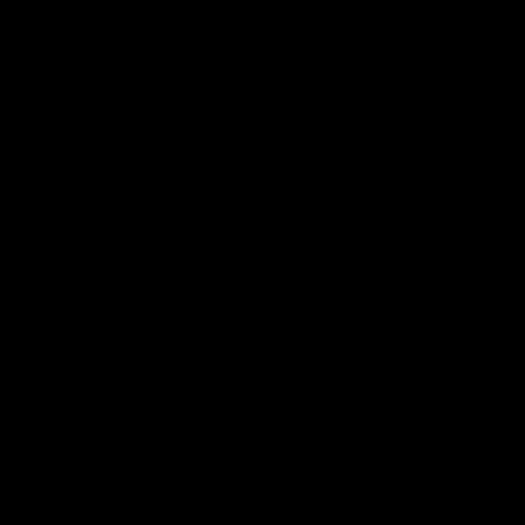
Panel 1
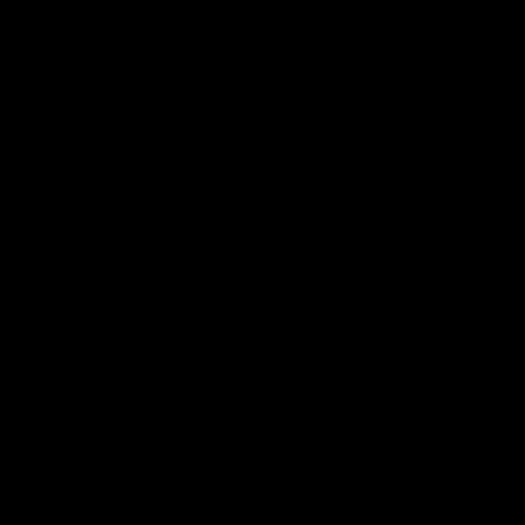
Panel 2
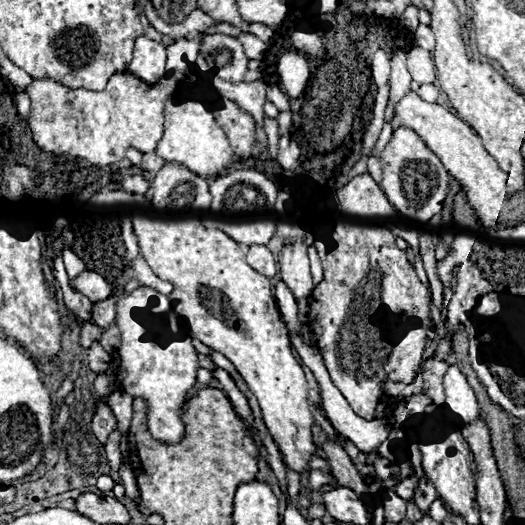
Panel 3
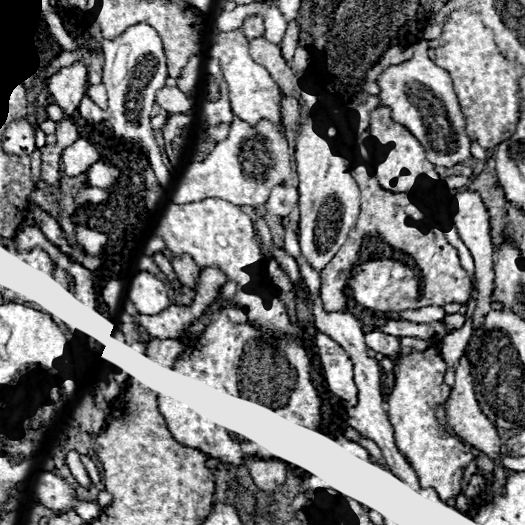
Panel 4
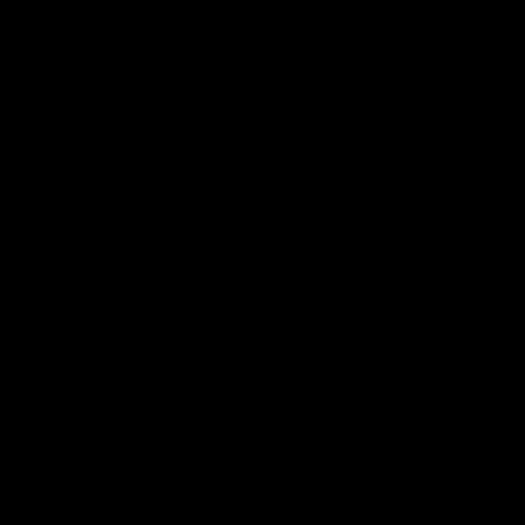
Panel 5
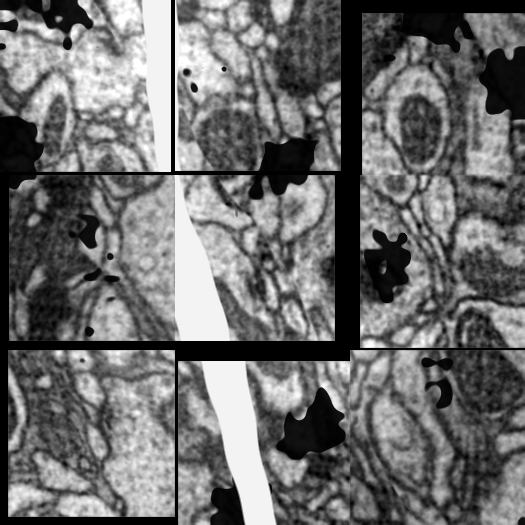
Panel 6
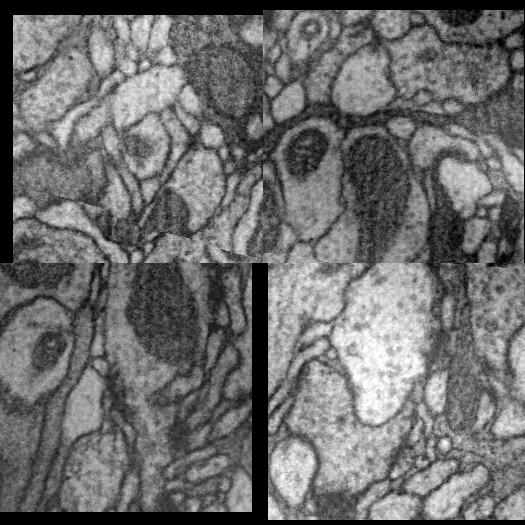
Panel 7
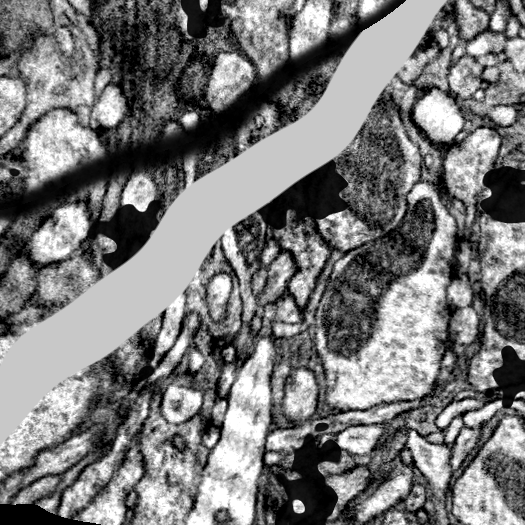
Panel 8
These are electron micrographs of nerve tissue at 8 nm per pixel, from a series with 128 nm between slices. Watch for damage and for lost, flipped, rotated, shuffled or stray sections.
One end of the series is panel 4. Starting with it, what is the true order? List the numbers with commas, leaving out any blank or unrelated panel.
4, 6, 3, 7, 8

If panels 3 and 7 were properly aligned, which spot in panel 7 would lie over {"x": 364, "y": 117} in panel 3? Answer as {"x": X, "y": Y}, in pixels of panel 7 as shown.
{"x": 197, "y": 88}

